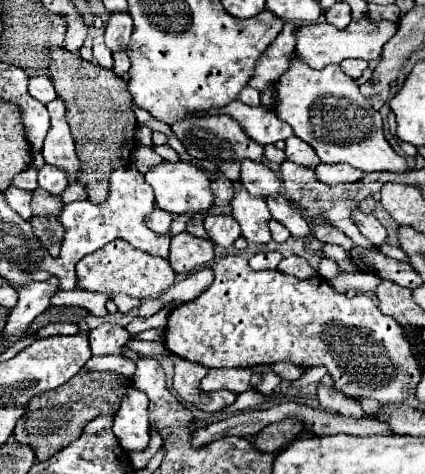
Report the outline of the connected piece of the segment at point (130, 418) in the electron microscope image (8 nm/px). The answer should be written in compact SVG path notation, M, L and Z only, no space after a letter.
M134 386L128 388L122 406L114 416L114 434L128 452L144 452L150 444L148 396Z

